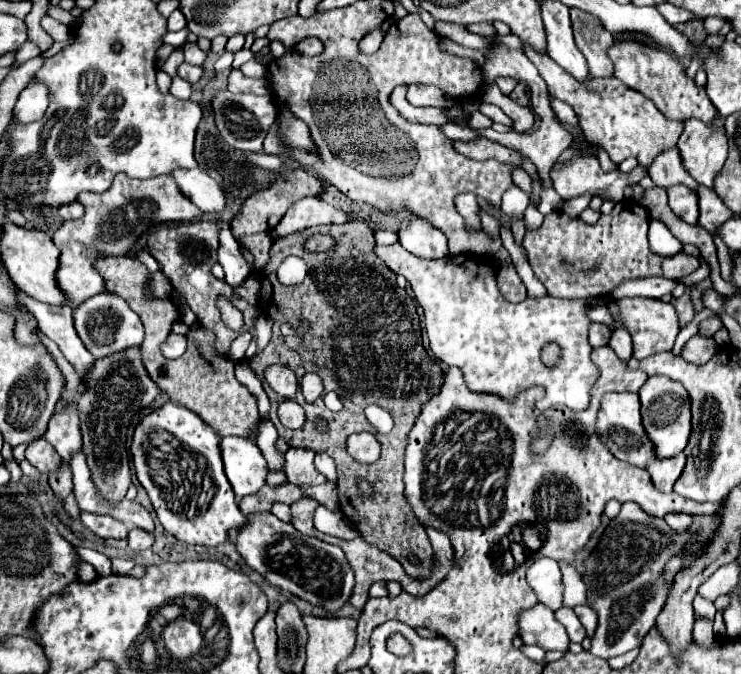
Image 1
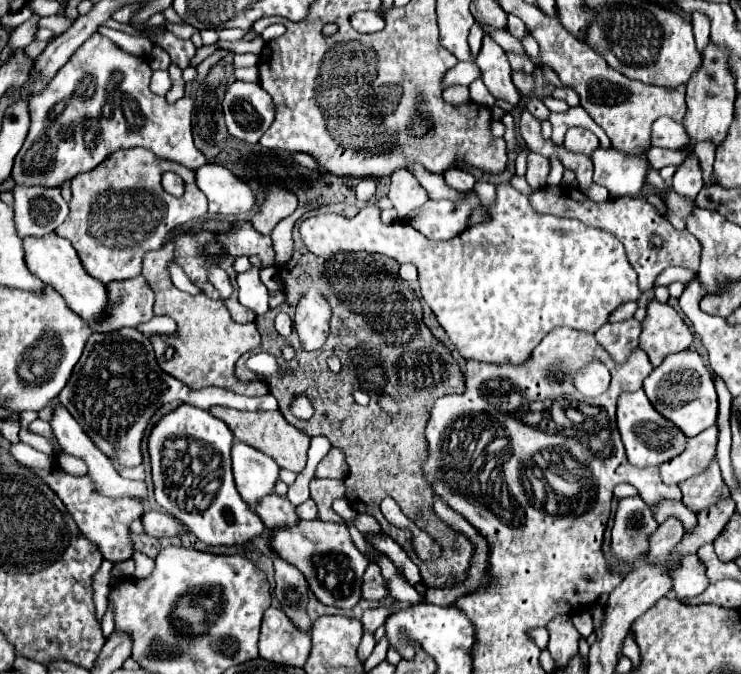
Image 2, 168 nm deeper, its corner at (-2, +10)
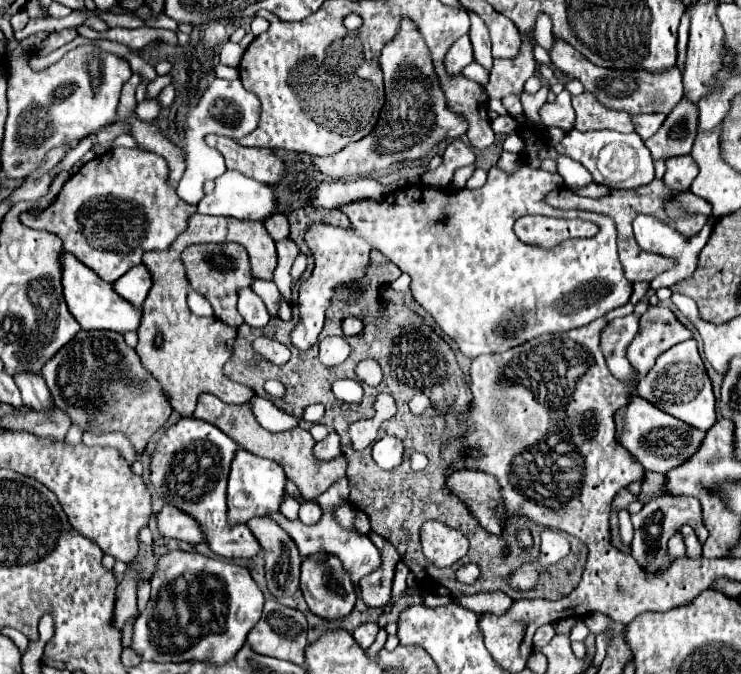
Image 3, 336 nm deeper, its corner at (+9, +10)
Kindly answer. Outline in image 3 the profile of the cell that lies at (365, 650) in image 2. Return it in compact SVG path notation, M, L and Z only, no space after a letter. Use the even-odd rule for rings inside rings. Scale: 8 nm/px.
M362 623L360 627L356 627L354 629L354 639L360 643L360 645L364 645L366 649L374 643L374 639L376 639L376 635L378 635L378 625L376 623Z

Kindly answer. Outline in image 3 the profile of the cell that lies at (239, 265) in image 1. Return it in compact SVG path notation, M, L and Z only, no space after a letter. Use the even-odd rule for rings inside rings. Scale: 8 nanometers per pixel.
M242 289L238 293L238 311L244 317L246 325L256 329L266 327L270 321L268 311L264 309L264 303L260 301L260 297L256 297L256 293L252 293L252 289Z

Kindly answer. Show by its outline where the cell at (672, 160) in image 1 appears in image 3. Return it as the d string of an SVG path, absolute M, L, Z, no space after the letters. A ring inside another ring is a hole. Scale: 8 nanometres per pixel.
M648 113L648 115L632 115L630 119L632 119L634 127L636 127L636 133L642 139L648 139L660 129L660 125L664 123L666 115L664 113Z

